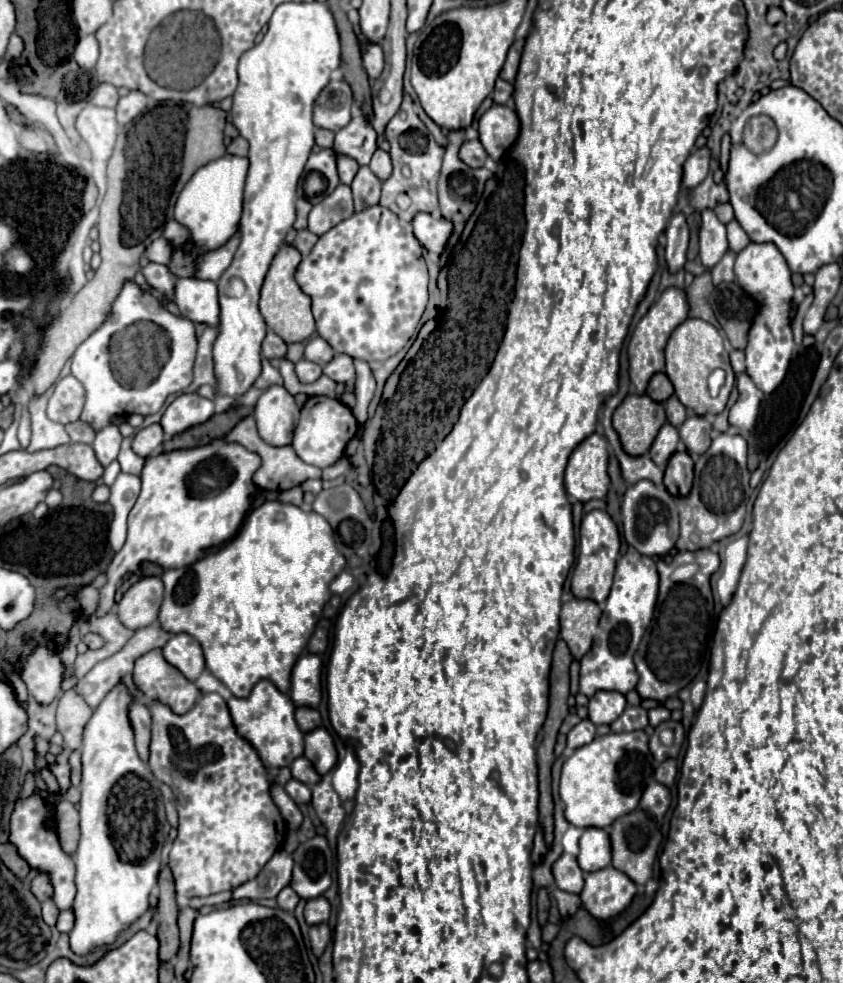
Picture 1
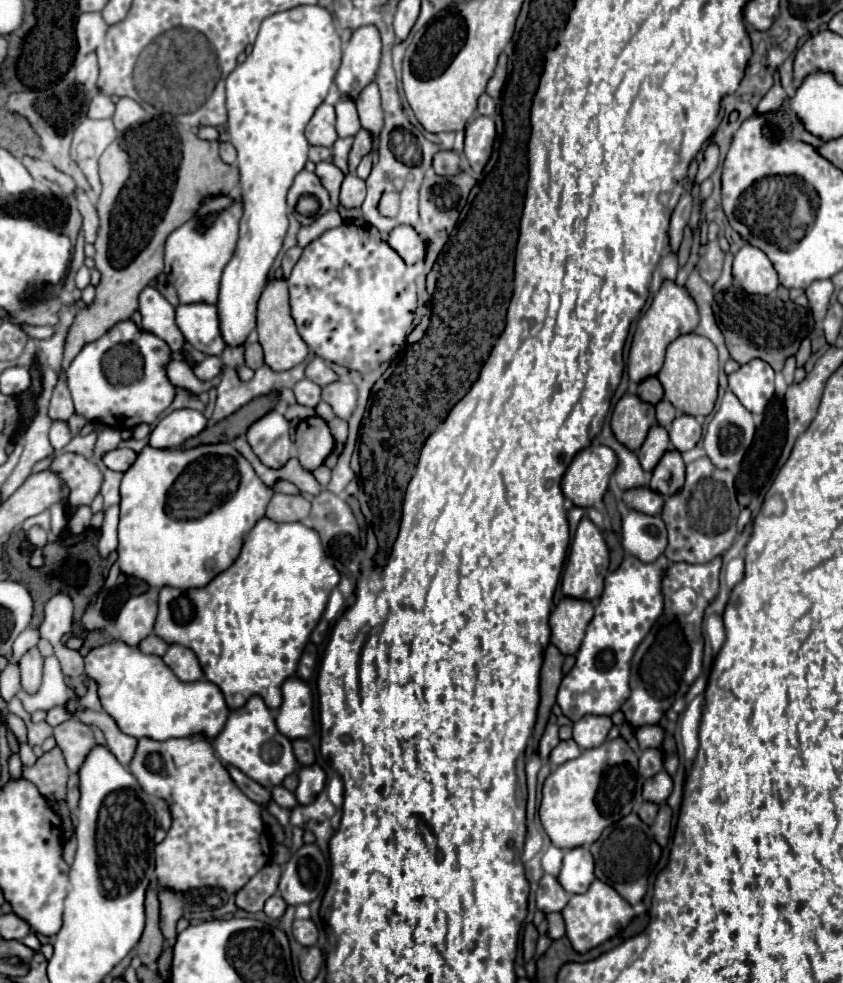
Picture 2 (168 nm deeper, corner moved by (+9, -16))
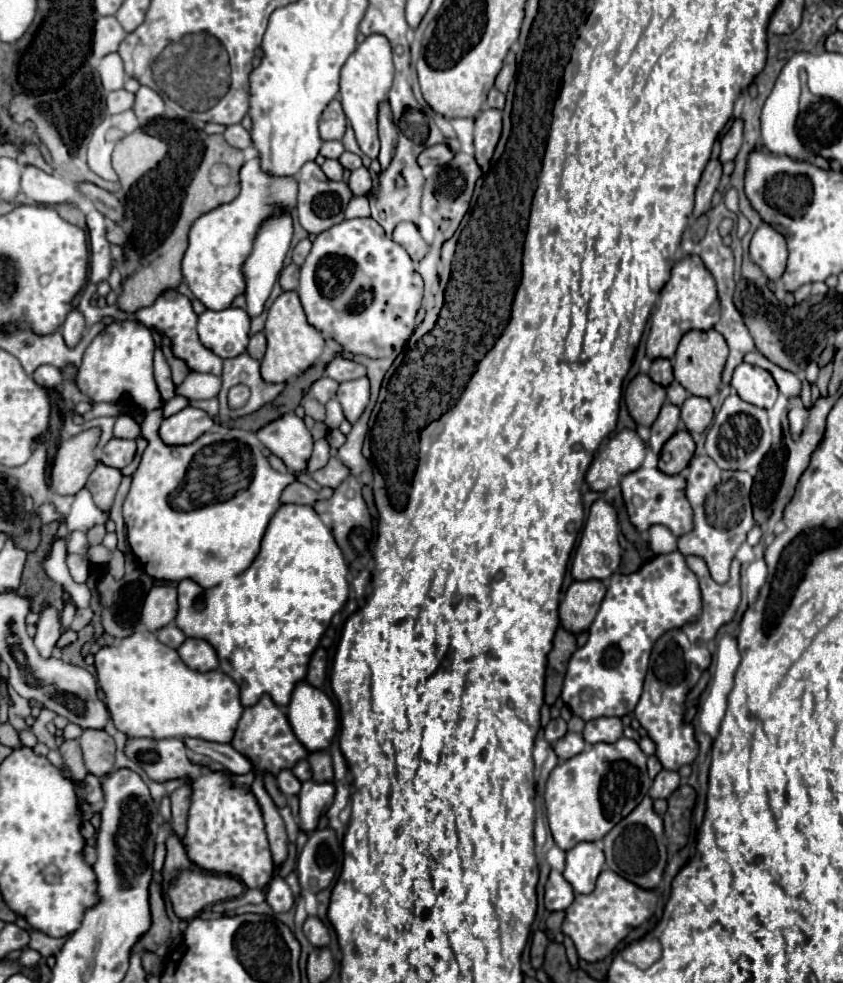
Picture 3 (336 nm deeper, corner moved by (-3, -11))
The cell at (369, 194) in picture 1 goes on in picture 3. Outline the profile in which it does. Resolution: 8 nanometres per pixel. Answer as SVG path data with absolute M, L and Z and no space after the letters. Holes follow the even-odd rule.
M359 167L351 173L351 179L349 179L349 189L353 191L353 195L367 195L371 191L373 183L371 183L371 175L365 167Z

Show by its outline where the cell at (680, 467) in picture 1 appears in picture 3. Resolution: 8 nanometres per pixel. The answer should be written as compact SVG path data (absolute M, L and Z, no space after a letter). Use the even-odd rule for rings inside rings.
M677 431L659 455L659 469L667 475L677 475L689 467L695 453L695 443L687 431Z

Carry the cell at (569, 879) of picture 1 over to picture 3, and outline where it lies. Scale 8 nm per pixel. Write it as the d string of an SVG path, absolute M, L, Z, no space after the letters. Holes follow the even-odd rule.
M551 871L549 881L545 885L545 907L549 911L563 911L573 903L573 899L575 891L571 883L559 871Z

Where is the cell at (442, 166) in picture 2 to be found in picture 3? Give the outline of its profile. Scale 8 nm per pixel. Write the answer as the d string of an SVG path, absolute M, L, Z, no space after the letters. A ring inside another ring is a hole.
M443 143L443 145L437 145L437 147L425 149L419 155L419 165L421 167L425 167L429 163L433 163L433 165L447 165L451 159L453 159L453 151Z

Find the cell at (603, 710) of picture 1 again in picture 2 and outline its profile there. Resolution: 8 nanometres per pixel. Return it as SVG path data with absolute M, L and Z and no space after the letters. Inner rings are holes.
M583 716L573 724L573 740L579 748L601 746L611 730L613 722L609 716Z

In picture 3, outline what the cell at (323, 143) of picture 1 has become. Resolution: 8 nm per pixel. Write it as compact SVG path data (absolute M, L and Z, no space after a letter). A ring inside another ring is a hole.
M323 141L323 147L321 147L321 155L327 157L327 159L339 159L341 153L343 153L343 143L341 141Z

